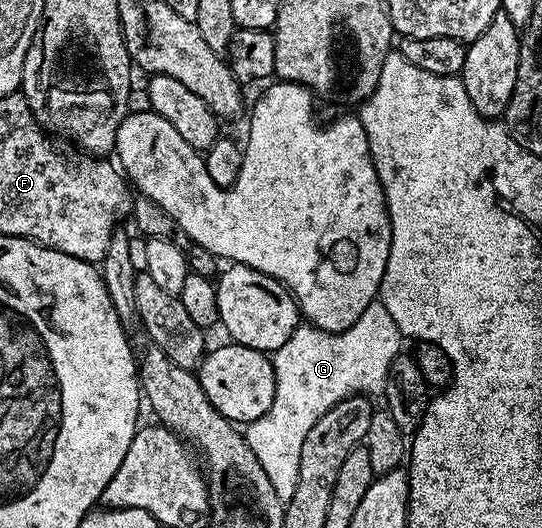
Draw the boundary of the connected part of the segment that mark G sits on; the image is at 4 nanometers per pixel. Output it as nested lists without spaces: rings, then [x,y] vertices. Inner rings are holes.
[[[374,300],[367,308],[363,308],[363,316],[355,320],[351,328],[338,334],[320,330],[318,326],[298,325],[296,332],[283,344],[283,348],[272,351],[273,371],[275,372],[275,400],[271,400],[271,408],[259,420],[248,423],[243,433],[251,452],[263,464],[263,472],[267,472],[267,480],[271,480],[271,488],[275,488],[275,496],[281,503],[295,496],[295,484],[299,484],[299,452],[303,452],[303,440],[307,440],[307,432],[311,432],[311,424],[323,412],[327,412],[335,404],[350,396],[380,395],[385,388],[387,372],[397,355],[402,353],[403,336],[391,317],[391,312],[379,300]]]

